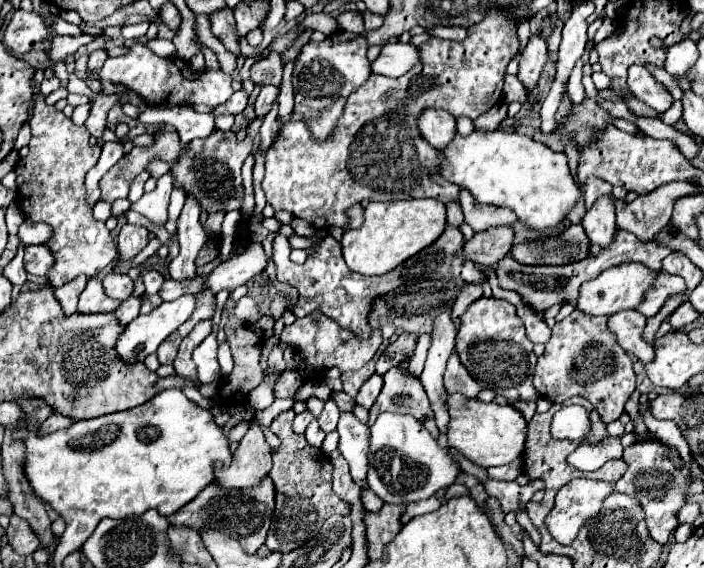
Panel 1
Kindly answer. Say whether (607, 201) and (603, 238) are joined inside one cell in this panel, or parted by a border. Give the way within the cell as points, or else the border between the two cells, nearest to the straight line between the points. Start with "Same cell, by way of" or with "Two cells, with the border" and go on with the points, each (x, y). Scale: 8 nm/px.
Same cell, by way of (602, 236)

